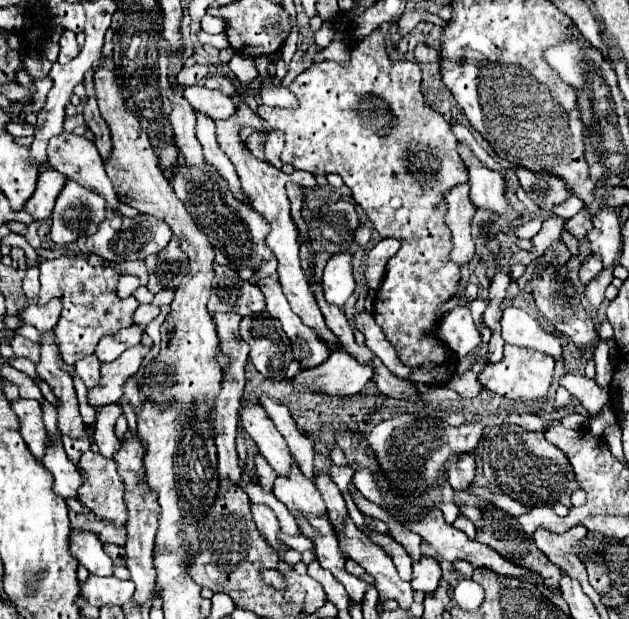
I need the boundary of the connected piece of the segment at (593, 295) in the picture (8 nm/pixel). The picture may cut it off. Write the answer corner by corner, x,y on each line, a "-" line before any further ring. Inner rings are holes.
601,269
587,285
587,301
593,309
599,309
601,301
605,299
605,289
613,281
613,269

